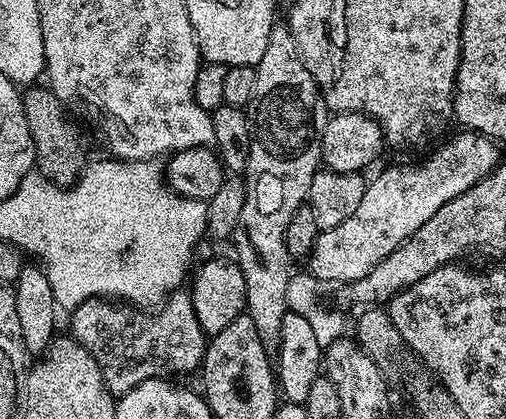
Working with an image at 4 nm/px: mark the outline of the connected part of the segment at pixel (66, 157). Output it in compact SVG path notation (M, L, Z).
M30 86L22 92L24 118L28 118L28 130L34 143L34 166L36 171L61 188L69 188L78 181L87 167L86 152L78 132L70 128L67 105L48 86Z

